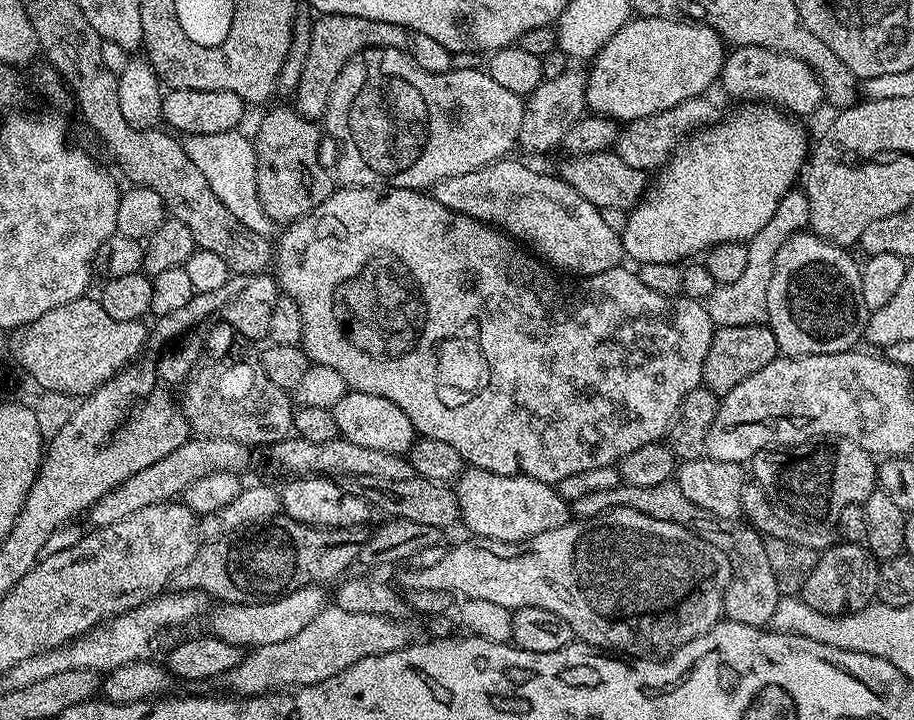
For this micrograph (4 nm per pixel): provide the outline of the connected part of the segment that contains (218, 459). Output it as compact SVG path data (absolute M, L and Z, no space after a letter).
M190 438L182 446L172 448L166 458L158 458L154 466L146 466L146 470L138 470L126 482L122 482L114 490L110 490L98 502L88 509L87 519L92 519L93 529L105 528L114 522L122 522L134 514L134 510L142 510L146 506L163 504L183 497L186 486L198 478L206 478L206 474L215 472L243 473L243 468L251 462L249 445L230 442L229 440L210 440L207 438Z

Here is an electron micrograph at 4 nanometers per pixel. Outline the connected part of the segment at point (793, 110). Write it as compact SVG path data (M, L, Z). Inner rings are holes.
M762 46L733 47L724 57L718 84L739 102L767 102L796 118L805 118L825 103L820 79L809 64Z

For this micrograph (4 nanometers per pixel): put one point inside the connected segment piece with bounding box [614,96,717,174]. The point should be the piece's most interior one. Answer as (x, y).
(647, 143)

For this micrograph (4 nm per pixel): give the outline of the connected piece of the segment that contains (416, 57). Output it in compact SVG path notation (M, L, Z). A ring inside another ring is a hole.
M346 14L321 15L319 19L312 25L309 56L302 69L301 81L294 91L294 107L308 120L320 122L325 119L330 94L334 90L334 82L338 82L338 74L342 74L342 66L346 66L350 58L368 48L393 48L404 52L414 63L422 66L422 70L430 74L442 74L453 69L454 54L446 50L446 46L441 46L435 38L422 34L422 30L410 30L394 22L378 22L374 18L354 18Z

